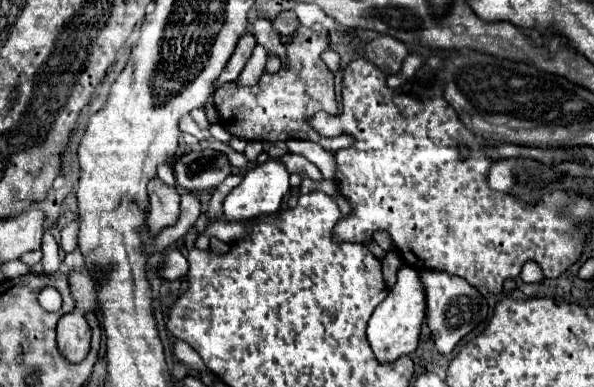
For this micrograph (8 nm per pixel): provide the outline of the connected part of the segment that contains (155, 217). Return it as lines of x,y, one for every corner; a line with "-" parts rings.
154,178
148,186
150,194
150,218
146,220
148,224
148,234
154,238
160,230
174,226
178,216
180,216
180,192
176,188
166,186
162,180

